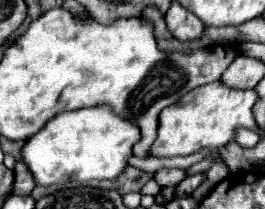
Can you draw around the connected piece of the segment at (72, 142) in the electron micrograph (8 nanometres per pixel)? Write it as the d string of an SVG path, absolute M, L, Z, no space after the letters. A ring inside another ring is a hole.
M108 106L80 108L54 116L22 148L24 162L30 166L40 186L88 180L114 180L128 168L132 148L140 140L140 128L130 120L116 116Z

